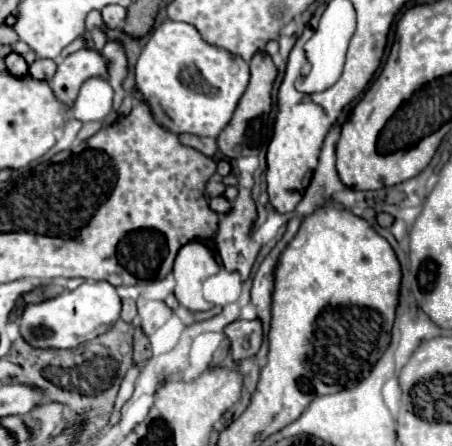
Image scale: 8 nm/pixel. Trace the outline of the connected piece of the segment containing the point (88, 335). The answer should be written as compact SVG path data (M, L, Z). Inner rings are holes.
M86 280L76 290L64 290L64 294L28 304L18 318L18 326L22 330L22 338L32 348L76 348L82 342L88 342L100 334L104 334L116 320L120 318L120 296L114 286L108 282Z

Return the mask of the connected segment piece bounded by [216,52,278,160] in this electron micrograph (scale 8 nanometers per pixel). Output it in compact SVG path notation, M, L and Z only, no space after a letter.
M256 52L250 60L250 84L244 92L244 96L238 102L238 108L232 116L232 120L228 122L228 126L218 134L218 150L234 160L240 156L250 156L250 154L258 154L260 148L266 144L266 138L270 140L272 128L268 122L268 114L272 108L272 84L276 80L276 68L272 64L272 58L266 52Z

